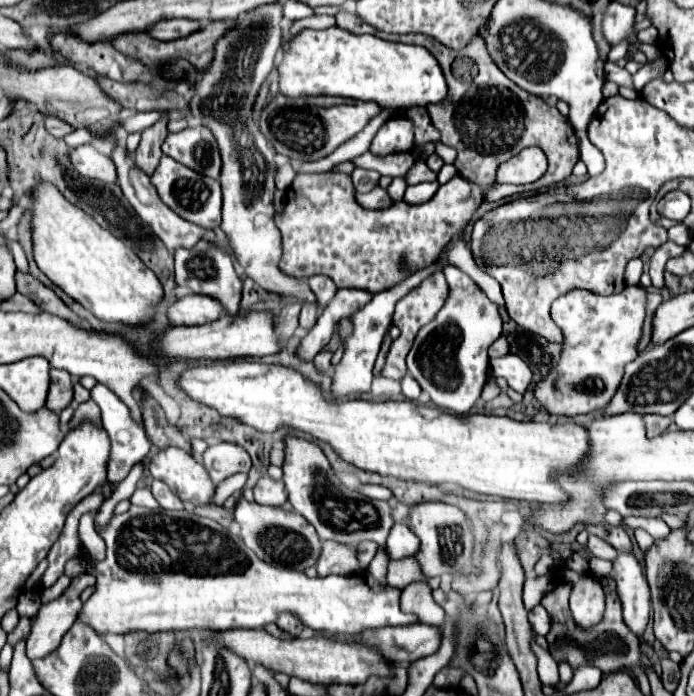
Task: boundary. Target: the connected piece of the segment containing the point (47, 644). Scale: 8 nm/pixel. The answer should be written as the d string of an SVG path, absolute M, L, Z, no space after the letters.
M79 574L77 578L73 578L71 586L65 590L63 596L39 608L39 614L31 628L31 640L27 640L29 660L45 658L55 648L59 648L63 636L67 634L67 630L73 626L81 612L83 604L79 600L79 594L87 586L95 586L95 576Z

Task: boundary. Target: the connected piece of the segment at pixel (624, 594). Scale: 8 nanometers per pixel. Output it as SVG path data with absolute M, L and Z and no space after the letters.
M619 552L613 560L611 578L617 582L617 594L623 606L625 624L633 634L641 636L649 620L651 598L647 578L637 556L633 552Z

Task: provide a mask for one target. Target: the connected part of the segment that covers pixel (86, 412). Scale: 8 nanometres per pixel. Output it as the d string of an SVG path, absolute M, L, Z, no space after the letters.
M87 400L87 402L83 402L83 404L79 404L79 408L75 410L75 416L73 416L73 420L69 422L69 428L75 428L83 418L89 418L89 420L93 420L93 422L101 422L101 414L99 414L99 406L93 402L93 400Z

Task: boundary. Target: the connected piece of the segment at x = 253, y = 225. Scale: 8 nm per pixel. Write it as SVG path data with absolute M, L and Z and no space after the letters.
M279 2L255 8L253 12L237 18L235 28L217 42L215 58L201 82L195 86L197 96L189 104L189 112L217 136L223 158L223 170L219 178L223 188L221 230L225 232L229 248L233 250L237 262L243 266L245 274L263 288L281 296L293 296L301 302L317 302L305 282L293 276L285 276L277 268L277 260L281 258L281 234L273 222L277 174L275 150L257 130L251 110L253 96L257 94L267 74L273 70L275 54L281 48L281 18L283 12Z

